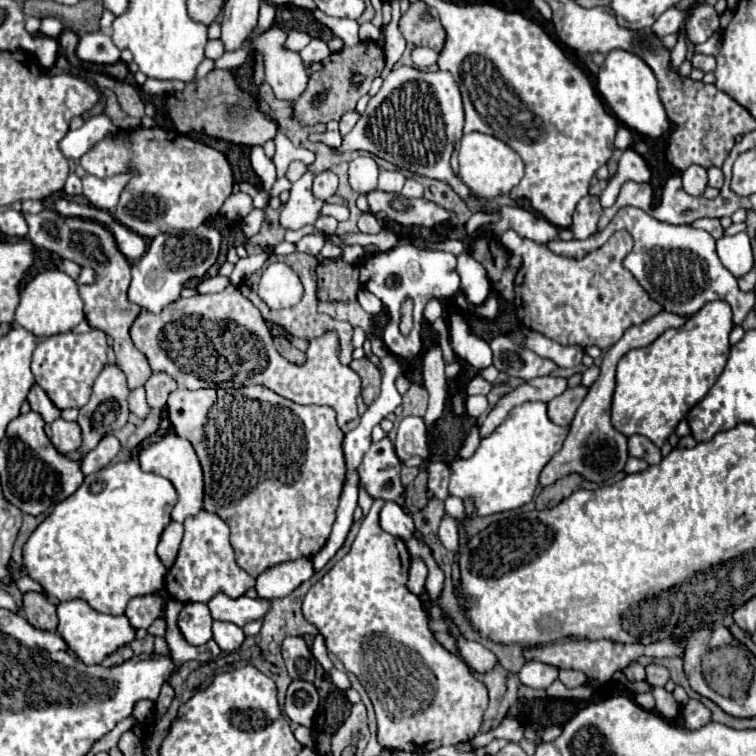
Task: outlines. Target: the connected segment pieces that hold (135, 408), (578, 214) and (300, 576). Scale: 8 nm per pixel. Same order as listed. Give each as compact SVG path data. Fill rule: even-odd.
M143 387L133 389L133 395L131 395L131 401L129 403L131 403L133 415L137 415L139 419L145 419L151 413L151 409L149 409L149 405L145 401L145 389Z
M587 195L577 203L577 209L573 213L573 225L571 231L575 233L575 239L587 239L597 231L597 221L603 207L599 203L599 197Z
M299 557L293 561L279 563L275 567L269 567L257 577L255 589L259 591L261 599L277 599L285 597L291 591L295 591L303 581L307 581L315 573L311 559Z

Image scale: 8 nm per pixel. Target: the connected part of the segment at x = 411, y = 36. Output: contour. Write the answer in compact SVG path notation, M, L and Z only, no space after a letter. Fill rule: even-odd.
M417 1L399 21L399 31L409 43L441 51L445 45L445 29L439 13L423 1Z

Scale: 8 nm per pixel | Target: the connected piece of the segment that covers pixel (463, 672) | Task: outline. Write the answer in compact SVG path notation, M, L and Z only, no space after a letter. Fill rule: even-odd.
M377 499L369 515L361 521L361 529L349 553L309 589L303 599L303 615L325 637L329 653L333 653L343 663L345 671L351 671L367 689L377 715L377 741L381 747L391 751L427 753L441 745L465 743L477 735L483 723L487 689L457 655L443 649L433 637L421 599L405 589L411 557L403 539L377 527L377 511L381 509L381 503L385 501Z

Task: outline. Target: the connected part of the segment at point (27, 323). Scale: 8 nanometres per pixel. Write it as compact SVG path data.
M47 269L37 273L21 291L21 301L15 311L15 323L31 331L35 337L49 337L67 333L85 319L83 303L77 293L77 283L61 269Z

